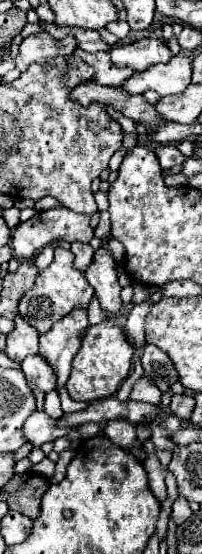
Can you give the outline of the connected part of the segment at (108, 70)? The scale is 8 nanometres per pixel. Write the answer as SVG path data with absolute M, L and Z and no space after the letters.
M76 49L74 55L84 59L90 67L96 69L96 77L92 79L94 83L118 87L118 85L122 85L124 81L128 81L136 73L130 67L116 67L112 63L112 59L110 59L110 53L104 53L104 51L100 51L100 53L86 53L82 49Z

